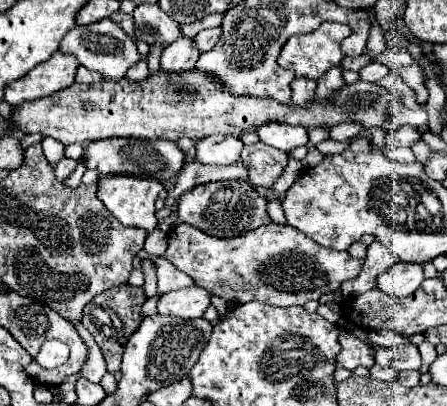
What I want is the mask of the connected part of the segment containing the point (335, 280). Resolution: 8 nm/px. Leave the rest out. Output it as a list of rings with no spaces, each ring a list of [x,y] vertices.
[[[178,224],[168,234],[168,250],[164,254],[178,270],[188,274],[198,286],[226,302],[266,302],[272,306],[302,306],[324,294],[340,290],[344,280],[352,280],[362,270],[362,262],[348,252],[326,250],[292,226],[266,224],[244,236],[214,238],[188,224]]]

